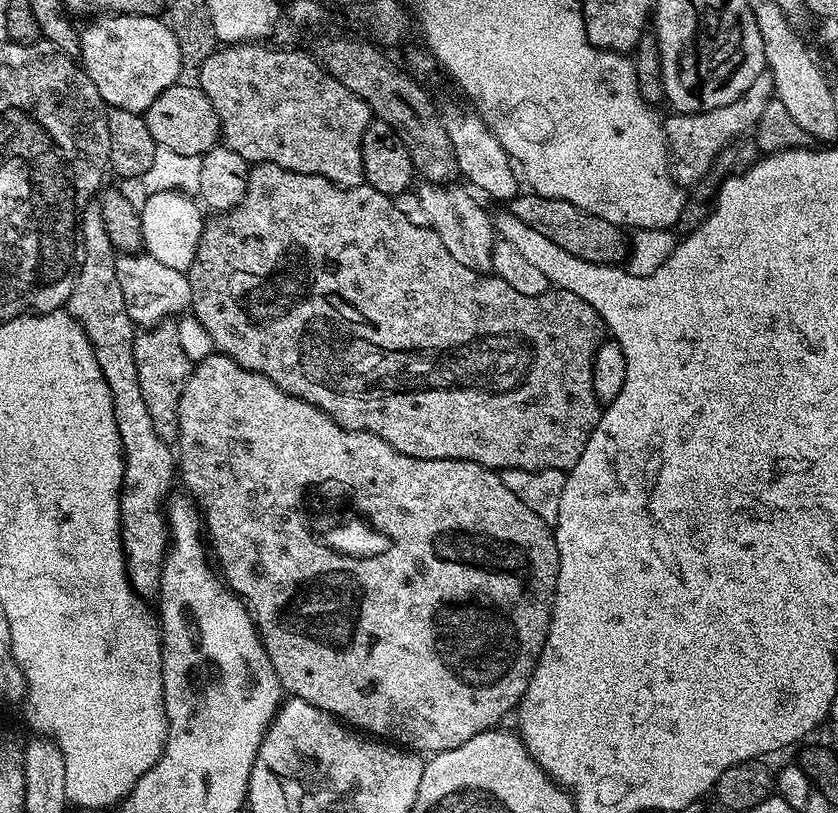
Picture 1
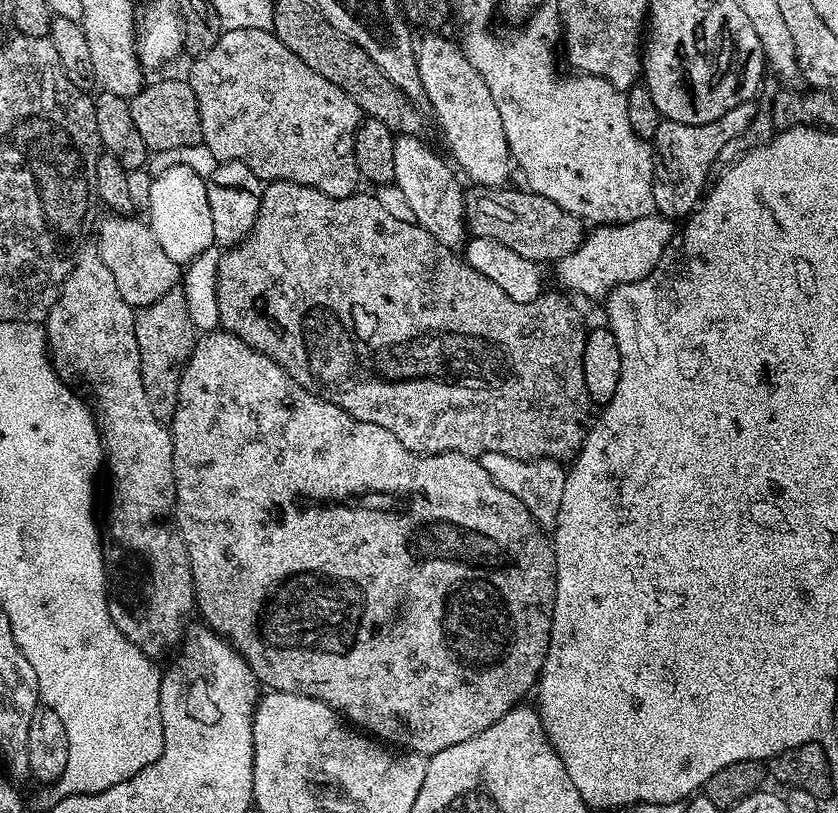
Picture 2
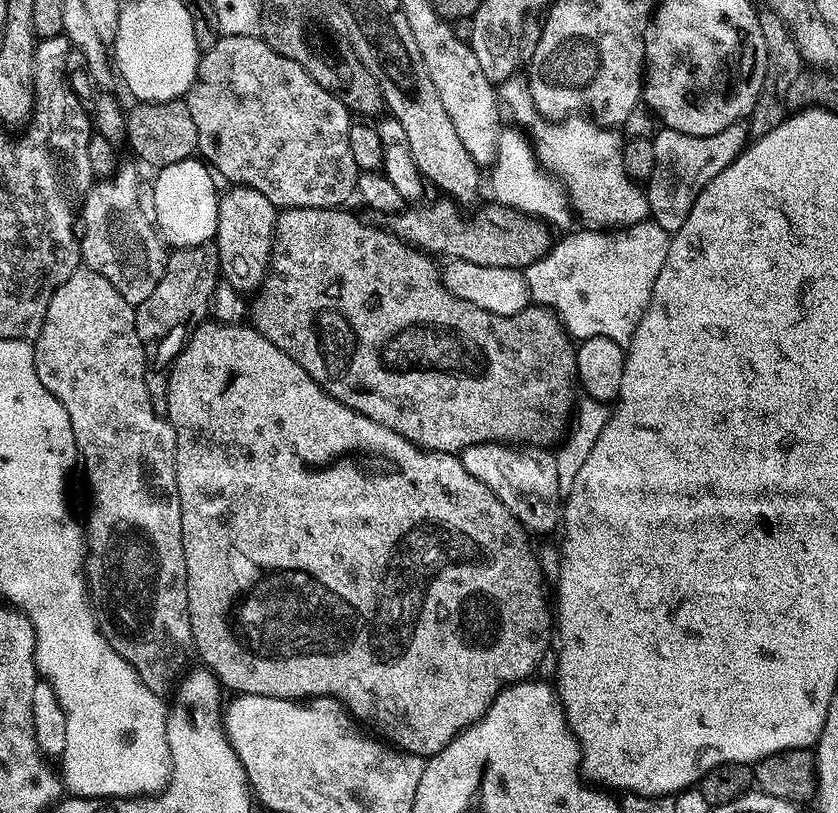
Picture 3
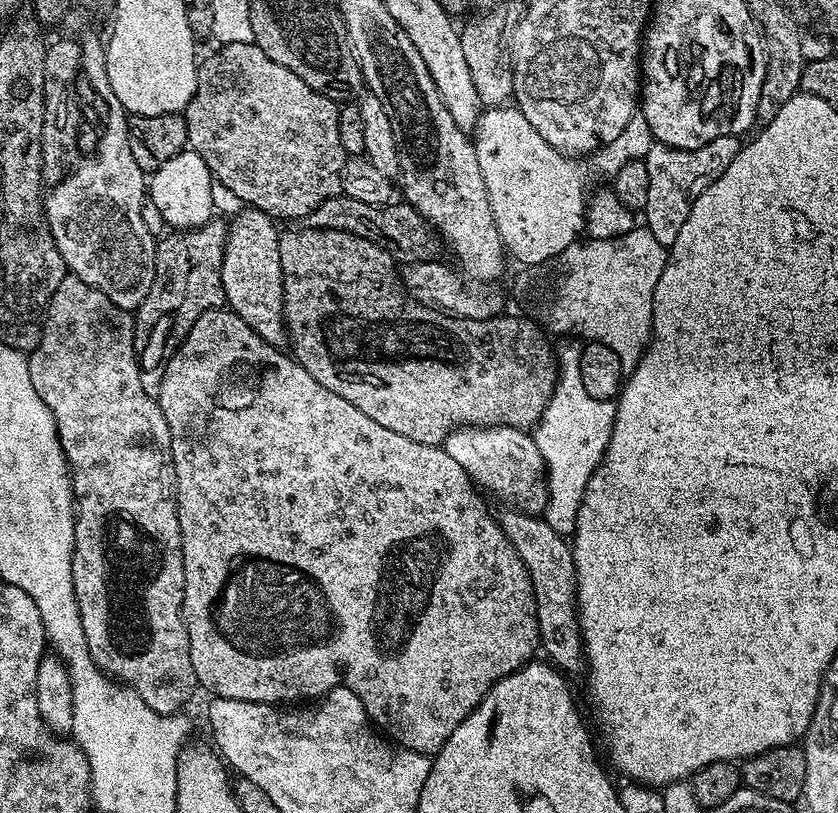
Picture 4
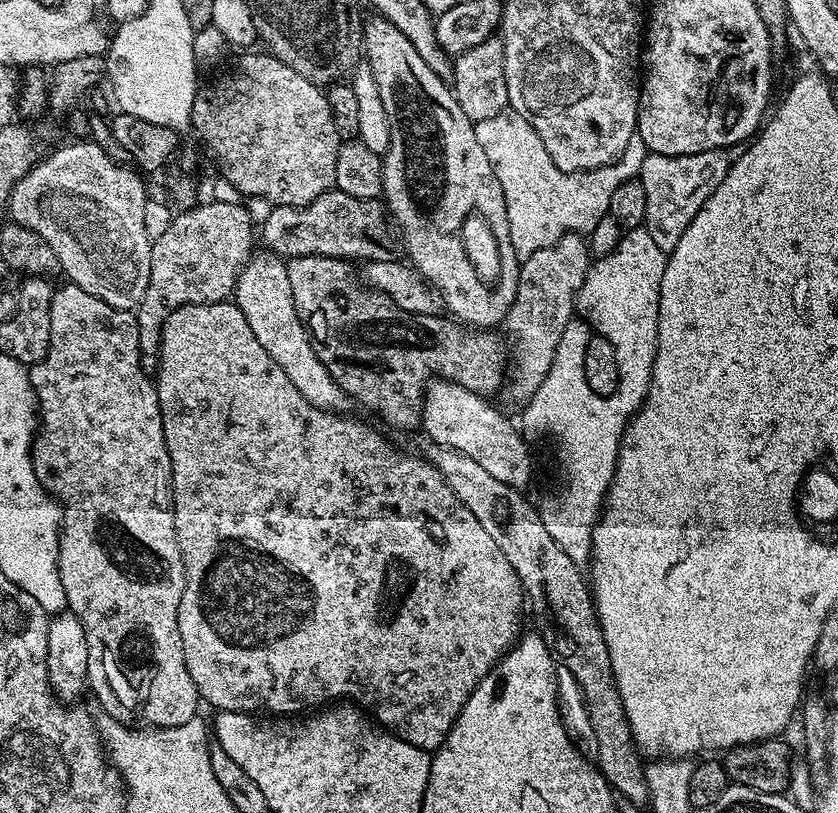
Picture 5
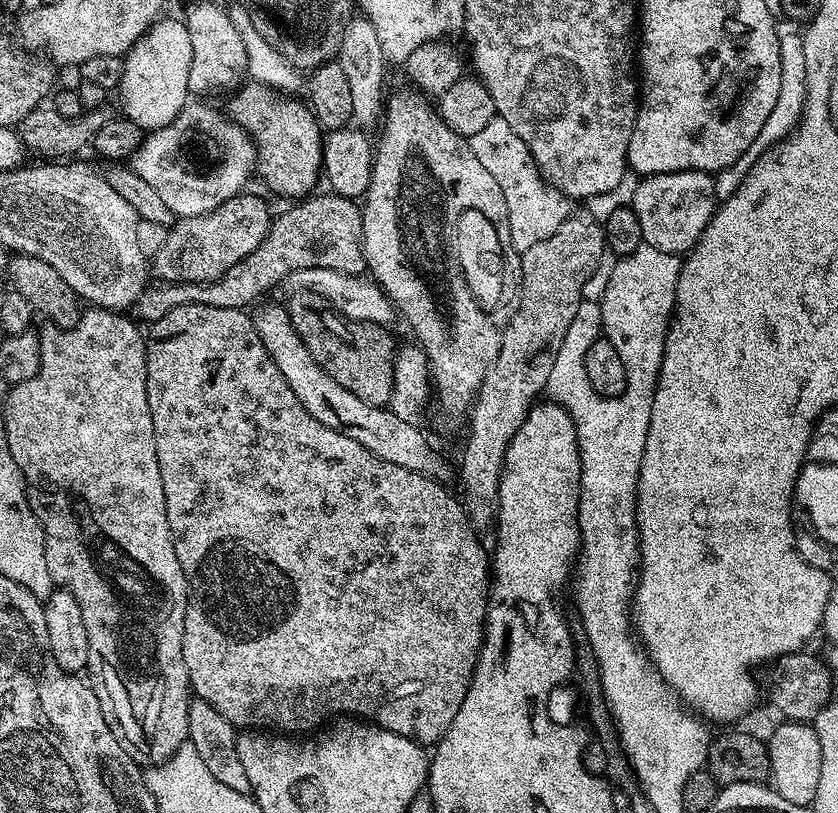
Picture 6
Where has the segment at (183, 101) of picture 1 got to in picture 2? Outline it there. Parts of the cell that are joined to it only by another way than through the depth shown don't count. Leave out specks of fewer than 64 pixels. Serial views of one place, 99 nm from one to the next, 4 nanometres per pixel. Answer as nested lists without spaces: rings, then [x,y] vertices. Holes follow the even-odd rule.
[[[187,79],[156,80],[145,83],[137,96],[128,100],[130,117],[149,153],[178,150],[200,140],[198,104]]]

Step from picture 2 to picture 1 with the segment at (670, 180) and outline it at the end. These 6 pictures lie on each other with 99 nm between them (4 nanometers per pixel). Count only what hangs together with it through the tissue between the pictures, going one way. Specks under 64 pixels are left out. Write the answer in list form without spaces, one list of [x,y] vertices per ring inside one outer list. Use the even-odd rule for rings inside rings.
[[[765,74],[754,78],[754,86],[742,94],[742,98],[734,98],[730,106],[722,106],[709,112],[686,112],[672,114],[669,120],[663,121],[664,138],[668,142],[668,158],[670,171],[681,185],[691,186],[707,175],[712,159],[727,148],[741,134],[755,129],[758,118],[762,118],[762,110],[773,99],[774,89],[771,75]]]

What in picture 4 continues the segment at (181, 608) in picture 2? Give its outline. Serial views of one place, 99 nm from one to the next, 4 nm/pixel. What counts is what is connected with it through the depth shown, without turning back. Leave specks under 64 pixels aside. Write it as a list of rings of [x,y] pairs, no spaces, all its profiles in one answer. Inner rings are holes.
[[[71,274],[62,278],[58,290],[48,299],[48,307],[42,317],[44,333],[40,345],[28,356],[30,382],[34,382],[34,390],[38,390],[38,398],[50,406],[54,414],[56,432],[60,436],[60,445],[64,457],[68,459],[72,495],[74,497],[74,550],[72,551],[72,577],[74,578],[74,594],[78,602],[78,610],[82,618],[82,630],[88,643],[90,654],[96,665],[113,677],[119,678],[154,710],[163,716],[175,717],[176,711],[198,692],[198,681],[194,674],[194,662],[190,662],[190,638],[186,634],[184,615],[182,614],[182,598],[184,597],[184,567],[182,566],[182,534],[178,526],[178,510],[176,509],[176,475],[174,474],[174,458],[170,450],[170,426],[166,426],[166,418],[160,409],[159,399],[150,397],[142,390],[138,345],[136,343],[136,321],[133,313],[120,308],[102,290],[82,282],[82,278]]]

